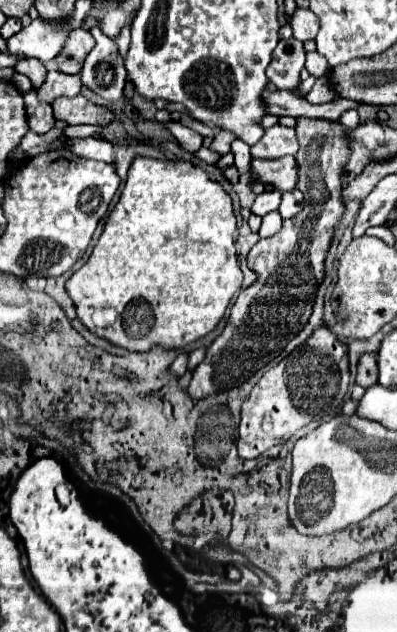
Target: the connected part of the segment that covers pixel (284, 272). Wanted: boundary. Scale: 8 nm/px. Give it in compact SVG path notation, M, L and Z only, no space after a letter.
M297 117L297 139L299 139L299 153L295 155L297 165L299 165L299 185L297 189L305 195L305 207L299 215L285 219L283 227L279 233L267 239L259 239L253 249L247 255L249 269L257 273L257 281L243 289L237 297L237 301L231 307L231 315L225 323L225 329L221 335L211 343L207 349L205 359L195 367L193 379L189 383L189 395L193 399L203 399L211 393L219 393L231 387L241 385L247 381L251 375L255 375L259 369L263 369L269 361L273 361L285 345L307 325L317 289L325 279L325 257L331 247L335 229L339 227L343 213L345 213L345 203L341 197L341 181L345 173L345 165L351 157L351 137L339 121L327 121L327 119L309 119L309 117Z

